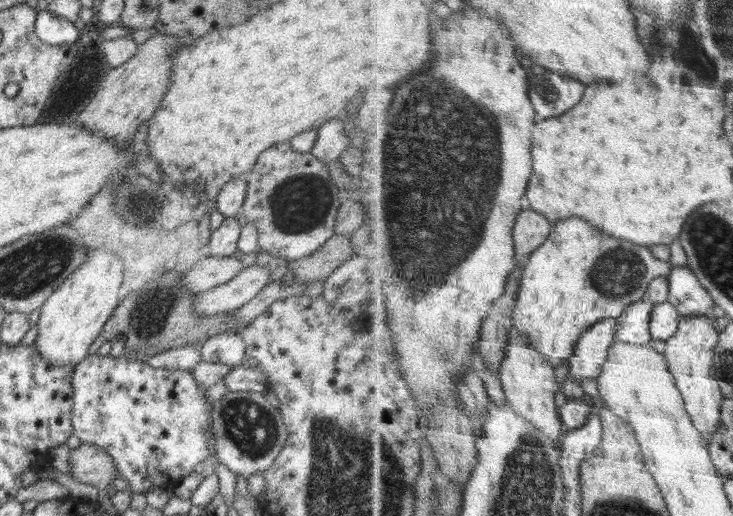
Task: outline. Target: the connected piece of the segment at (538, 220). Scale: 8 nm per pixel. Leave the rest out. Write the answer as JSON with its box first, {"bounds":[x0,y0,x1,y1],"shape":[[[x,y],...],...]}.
{"bounds":[515,207,554,265],"shape":[[[526,207],[519,216],[515,226],[515,244],[517,245],[517,260],[527,265],[533,252],[553,234],[554,222],[546,216],[538,214],[536,210]]]}

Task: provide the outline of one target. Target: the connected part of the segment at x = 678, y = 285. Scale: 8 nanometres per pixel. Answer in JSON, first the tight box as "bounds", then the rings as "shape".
{"bounds":[669,266,716,316],"shape":[[[672,266],[672,274],[670,274],[671,296],[669,298],[672,304],[680,310],[681,314],[686,316],[709,316],[716,308],[716,299],[712,294],[703,286],[698,278],[698,275],[687,266]]]}

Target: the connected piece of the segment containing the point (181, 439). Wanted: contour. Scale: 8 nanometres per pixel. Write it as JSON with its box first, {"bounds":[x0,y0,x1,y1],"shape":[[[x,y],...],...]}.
{"bounds":[72,355,212,495],"shape":[[[88,355],[74,367],[72,373],[74,436],[82,443],[92,444],[110,454],[116,464],[118,477],[128,482],[129,492],[146,495],[155,489],[174,490],[175,486],[194,471],[198,462],[212,454],[209,450],[212,438],[211,404],[206,390],[198,386],[192,371],[154,368],[146,361],[137,361],[120,355]]]}

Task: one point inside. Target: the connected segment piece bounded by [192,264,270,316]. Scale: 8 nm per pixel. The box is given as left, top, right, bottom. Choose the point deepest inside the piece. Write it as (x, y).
(250, 281)

